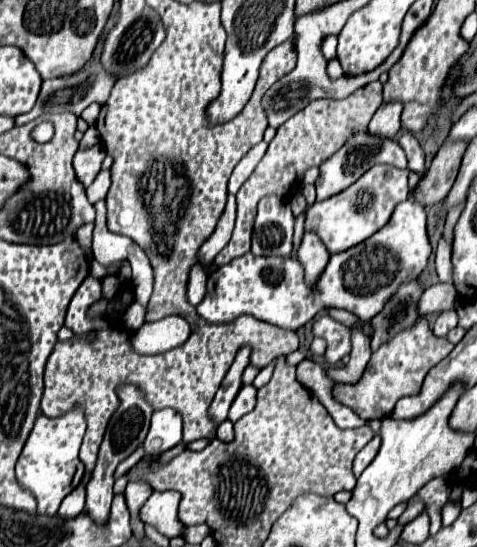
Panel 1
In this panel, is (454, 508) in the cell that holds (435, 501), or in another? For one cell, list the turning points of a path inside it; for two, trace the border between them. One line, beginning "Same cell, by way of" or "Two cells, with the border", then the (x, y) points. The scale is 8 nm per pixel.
Two cells, with the border (443, 526), (441, 522), (442, 509), (446, 506), (446, 503), (449, 502)

